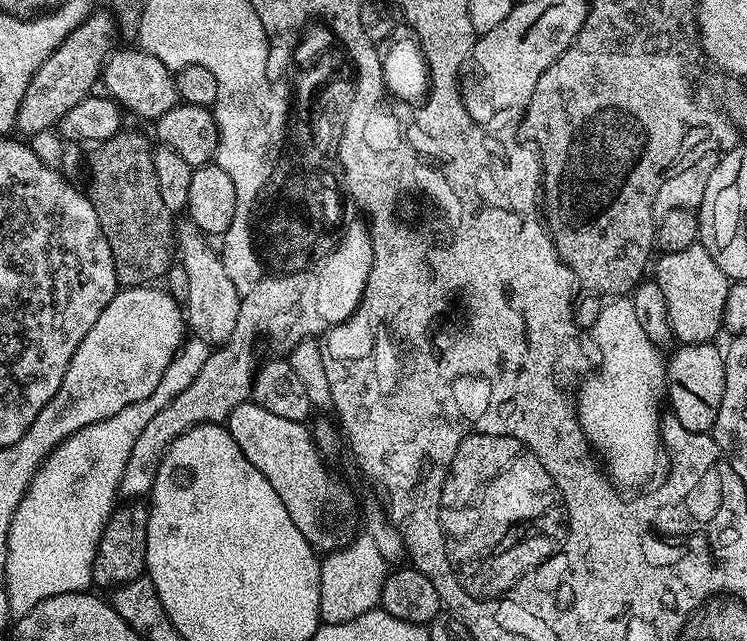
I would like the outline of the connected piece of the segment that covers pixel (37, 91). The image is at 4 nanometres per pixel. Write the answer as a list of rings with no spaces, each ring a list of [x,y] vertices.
[[[93,11],[91,16],[80,23],[75,30],[63,40],[58,47],[44,59],[42,66],[34,74],[30,86],[26,86],[26,94],[18,106],[14,117],[15,131],[25,132],[28,136],[36,136],[47,128],[55,129],[61,118],[78,102],[82,102],[97,87],[101,79],[104,63],[108,56],[117,51],[118,29],[116,18],[111,11]]]

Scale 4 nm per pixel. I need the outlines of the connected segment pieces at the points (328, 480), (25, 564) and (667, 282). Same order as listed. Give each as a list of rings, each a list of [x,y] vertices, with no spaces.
[[[247,402],[234,407],[228,416],[226,427],[229,434],[238,442],[238,450],[246,454],[246,458],[255,468],[274,486],[278,498],[282,498],[282,506],[286,506],[286,514],[294,518],[294,526],[302,530],[302,538],[310,542],[317,553],[329,554],[351,544],[358,535],[360,516],[356,513],[356,500],[352,492],[328,469],[329,461],[321,456],[316,444],[312,440],[312,433],[307,423],[290,418],[282,418],[278,414],[270,414],[255,402]]]
[[[195,338],[185,339],[180,345],[180,351],[162,374],[162,382],[158,382],[150,398],[142,398],[142,402],[134,402],[126,406],[126,410],[118,410],[114,418],[106,418],[102,422],[94,422],[78,430],[73,436],[63,440],[40,465],[22,502],[12,515],[12,525],[8,531],[8,562],[6,570],[2,573],[2,588],[8,594],[9,609],[17,617],[25,616],[30,610],[34,610],[34,606],[38,606],[38,602],[46,598],[54,598],[67,592],[83,592],[92,584],[92,563],[96,557],[98,542],[102,538],[106,522],[117,507],[119,480],[126,469],[127,459],[130,458],[130,452],[134,449],[139,434],[154,414],[158,414],[194,382],[209,353],[210,345],[206,342]]]
[[[699,242],[686,250],[663,253],[659,258],[660,261],[655,261],[654,279],[662,286],[662,295],[666,298],[673,337],[680,344],[713,343],[715,336],[722,332],[724,303],[730,287],[728,275]]]

